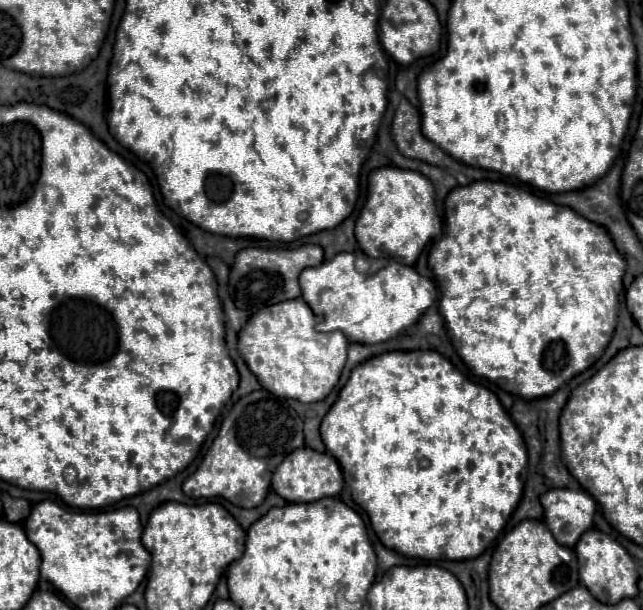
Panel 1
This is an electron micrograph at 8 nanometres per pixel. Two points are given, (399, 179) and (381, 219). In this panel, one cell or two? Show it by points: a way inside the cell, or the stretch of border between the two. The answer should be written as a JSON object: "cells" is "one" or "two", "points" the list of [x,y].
{"cells":"one","points":[[393,197],[387,205]]}

